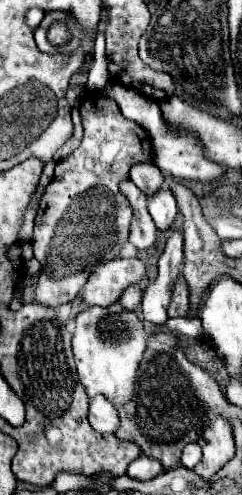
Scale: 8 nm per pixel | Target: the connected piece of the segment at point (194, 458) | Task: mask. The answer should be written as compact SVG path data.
M196 442L194 444L188 444L184 448L184 452L182 452L182 464L186 468L194 468L200 462L200 458L202 458L202 450L200 450L200 446Z

